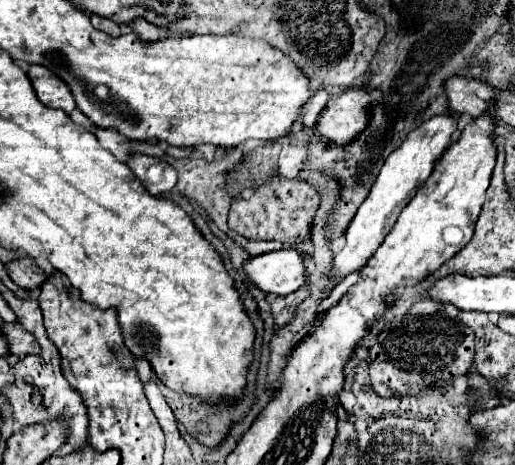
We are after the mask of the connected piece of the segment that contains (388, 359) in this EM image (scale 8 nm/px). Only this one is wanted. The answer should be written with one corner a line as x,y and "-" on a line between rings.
444,313
408,315
386,327
368,351
370,381
380,397
398,393
416,395
420,387
428,387
436,381
448,381
470,371
474,361
474,331
460,319

